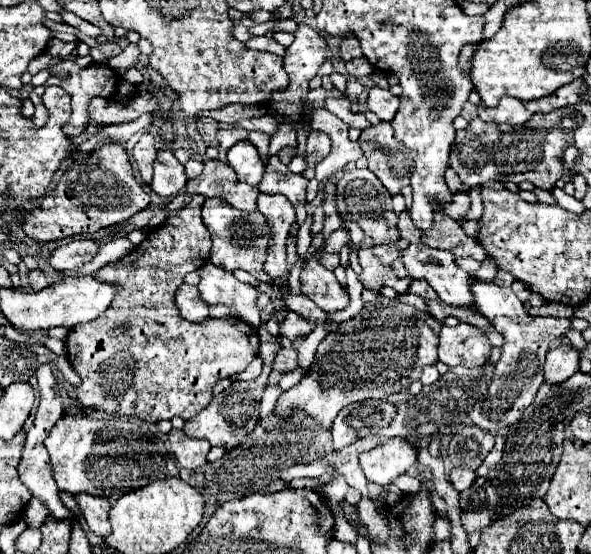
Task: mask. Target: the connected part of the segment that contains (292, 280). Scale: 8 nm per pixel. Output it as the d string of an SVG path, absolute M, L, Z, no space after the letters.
M299 257L294 267L290 270L289 273L289 286L290 290L294 294L300 293L300 273L302 271L303 266L304 263L302 259Z

